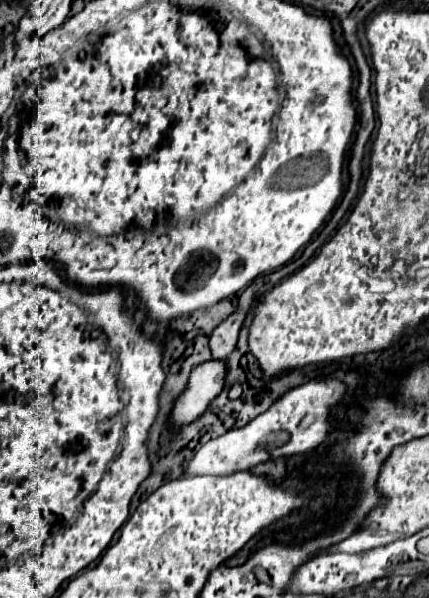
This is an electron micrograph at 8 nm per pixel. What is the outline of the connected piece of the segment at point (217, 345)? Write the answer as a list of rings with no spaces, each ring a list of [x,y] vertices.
[[[232,316],[232,318],[226,318],[214,328],[214,332],[210,336],[212,358],[220,358],[222,360],[236,348],[238,332],[240,332],[240,326],[243,326],[243,323],[242,320],[236,320]]]

